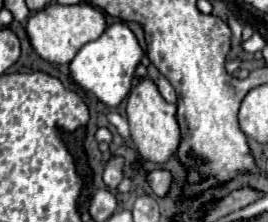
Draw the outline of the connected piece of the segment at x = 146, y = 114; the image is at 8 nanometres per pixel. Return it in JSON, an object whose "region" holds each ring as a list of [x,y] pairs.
{"region":[[[149,78],[139,80],[139,84],[131,90],[127,100],[127,120],[131,128],[131,138],[143,158],[155,164],[163,164],[177,154],[177,148],[181,142],[181,132],[177,124],[177,106],[161,98],[153,80]]]}

